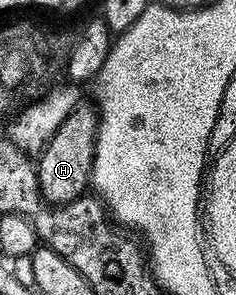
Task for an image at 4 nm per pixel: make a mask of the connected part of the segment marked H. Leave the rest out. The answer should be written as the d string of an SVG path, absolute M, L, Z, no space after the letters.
M87 105L72 108L67 118L59 124L51 140L43 146L37 157L39 194L48 206L68 205L88 192L91 184L91 168L95 162L95 134L99 117L94 108Z

